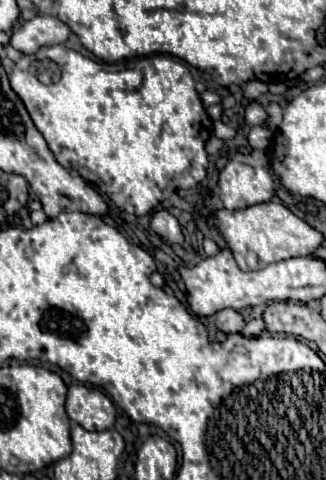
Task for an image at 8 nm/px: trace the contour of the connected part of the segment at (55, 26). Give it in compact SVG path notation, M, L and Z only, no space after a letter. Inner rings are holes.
M35 16L23 26L11 30L9 44L23 54L33 54L45 44L63 44L69 34L69 26L65 26L59 18Z

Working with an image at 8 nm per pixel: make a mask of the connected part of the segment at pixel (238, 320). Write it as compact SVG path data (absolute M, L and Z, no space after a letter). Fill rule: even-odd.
M221 310L221 314L217 314L217 320L215 320L215 326L219 332L223 334L235 334L235 332L241 332L243 326L245 326L245 320L239 312L235 310Z

